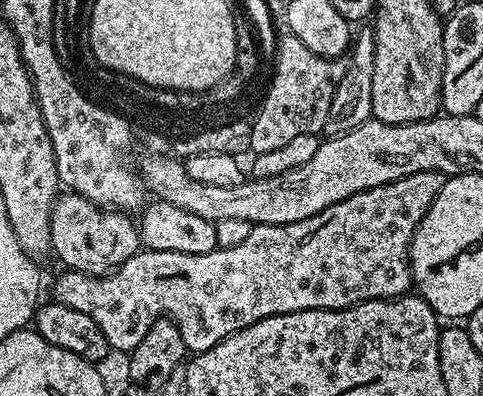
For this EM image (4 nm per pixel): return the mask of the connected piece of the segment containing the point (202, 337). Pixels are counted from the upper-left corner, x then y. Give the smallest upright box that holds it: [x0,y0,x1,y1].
[52,172,446,353]

